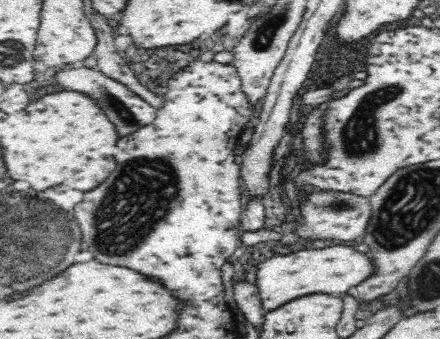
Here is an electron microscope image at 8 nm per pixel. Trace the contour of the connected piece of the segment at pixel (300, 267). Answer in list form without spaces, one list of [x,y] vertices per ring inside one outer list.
[[[338,243],[336,246],[320,250],[302,249],[286,256],[274,256],[270,260],[257,263],[258,293],[262,307],[267,311],[308,294],[337,294],[348,292],[374,274],[374,263],[368,254],[354,250],[352,246]]]

